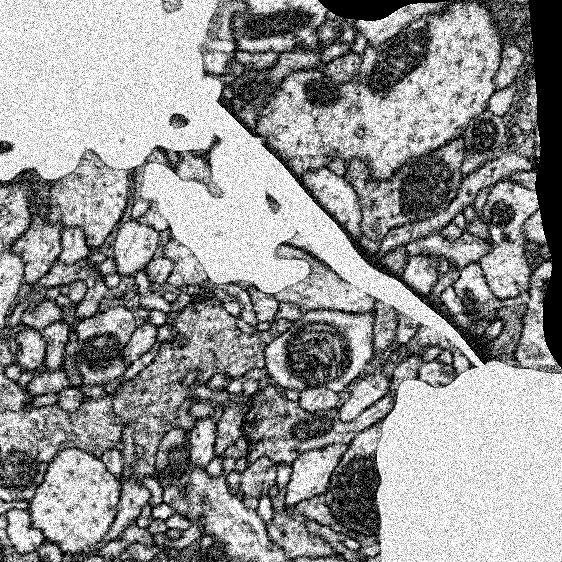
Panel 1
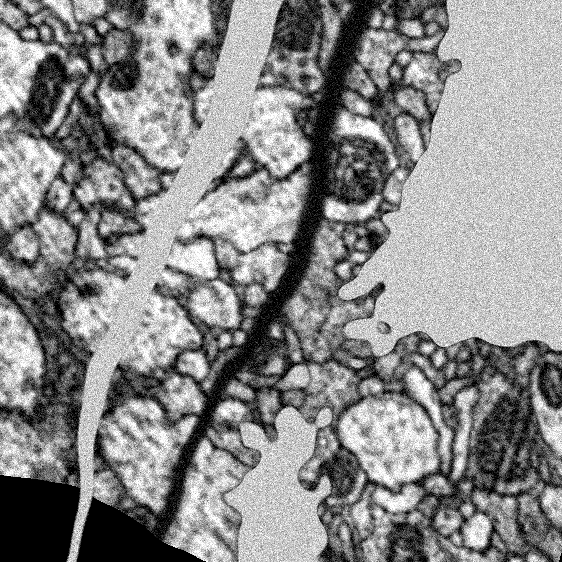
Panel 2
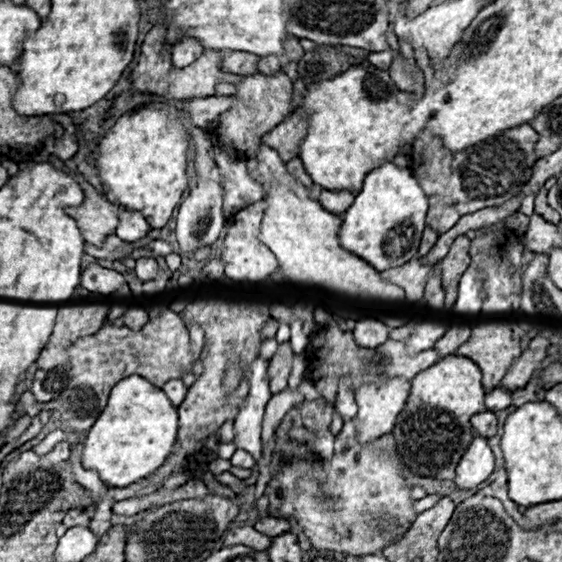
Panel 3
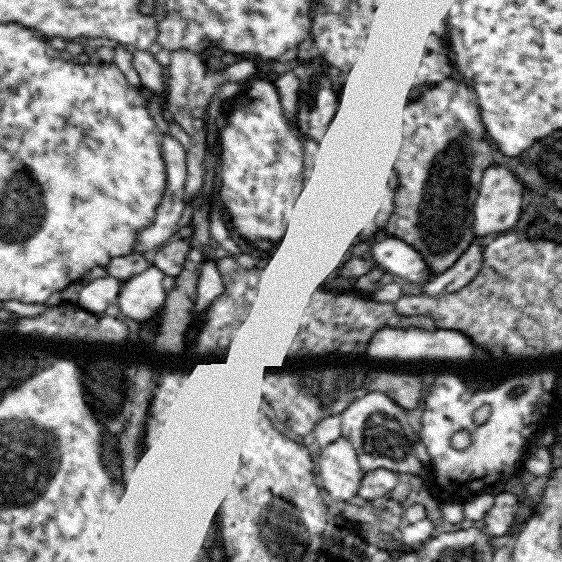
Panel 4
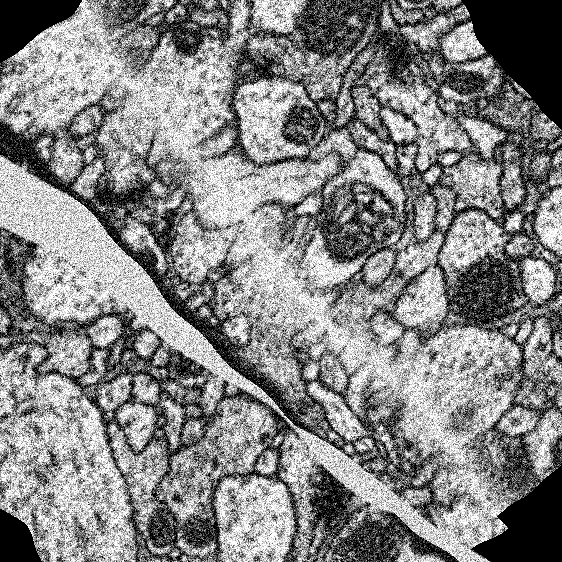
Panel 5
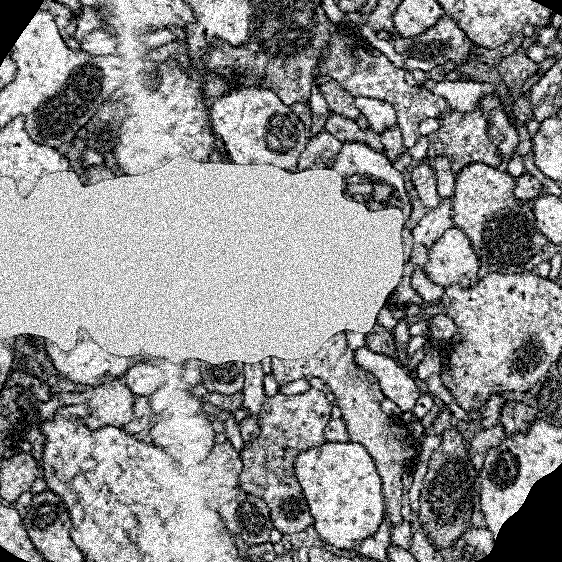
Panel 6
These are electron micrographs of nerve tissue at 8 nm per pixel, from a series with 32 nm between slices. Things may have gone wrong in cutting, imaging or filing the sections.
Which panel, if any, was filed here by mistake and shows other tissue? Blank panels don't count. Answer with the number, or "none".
4

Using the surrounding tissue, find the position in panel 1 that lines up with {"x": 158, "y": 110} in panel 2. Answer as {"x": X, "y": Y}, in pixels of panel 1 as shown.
{"x": 299, "y": 137}

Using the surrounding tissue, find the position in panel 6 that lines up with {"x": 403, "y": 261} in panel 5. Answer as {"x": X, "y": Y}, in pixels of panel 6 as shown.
{"x": 420, "y": 233}

